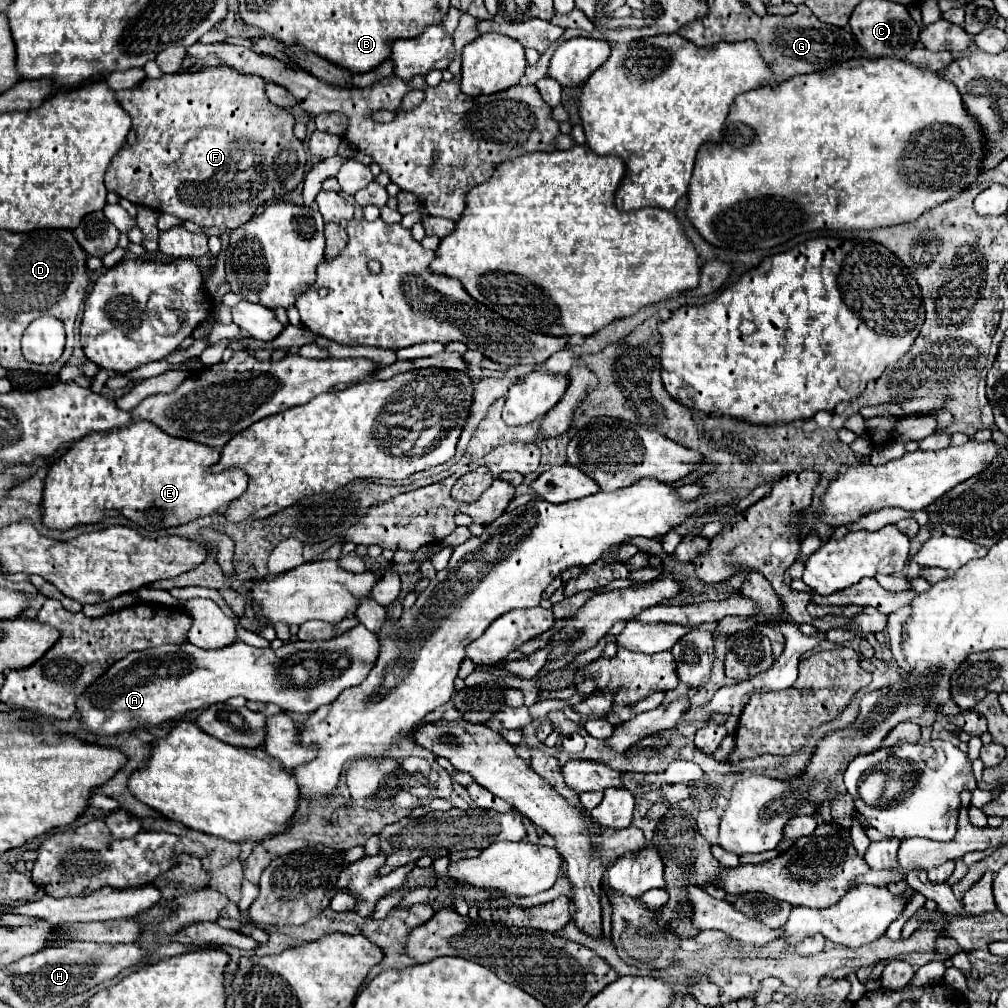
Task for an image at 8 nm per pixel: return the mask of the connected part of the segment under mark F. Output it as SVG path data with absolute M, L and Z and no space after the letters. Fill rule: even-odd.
M218 68L218 70L204 70L198 74L168 74L162 76L158 80L146 78L144 82L140 82L134 88L128 90L120 90L116 92L116 102L130 114L132 118L132 130L136 132L136 142L134 144L124 144L120 148L120 152L112 158L108 170L106 170L106 188L110 192L116 192L120 198L130 200L136 206L146 206L152 208L156 212L168 212L174 214L182 220L190 220L198 226L218 226L218 228L238 228L244 222L248 222L256 208L262 204L268 204L276 198L282 198L286 192L294 190L300 180L304 180L304 166L306 166L306 150L304 144L294 136L292 128L296 124L292 112L274 106L266 94L264 94L264 80L260 78L246 78L244 74L234 74L234 70L226 70L226 68Z

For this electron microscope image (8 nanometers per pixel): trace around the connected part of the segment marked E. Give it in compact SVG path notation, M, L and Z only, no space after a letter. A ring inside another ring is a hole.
M136 422L124 426L120 430L112 430L110 434L88 434L86 438L76 440L50 468L44 478L44 498L42 498L42 524L50 530L70 530L74 526L86 526L102 522L108 510L120 512L134 520L138 526L146 530L172 528L196 518L214 514L224 510L234 498L242 496L248 478L242 470L226 470L220 474L206 472L208 466L216 464L220 458L220 450L172 438L166 432L160 432L150 422Z

